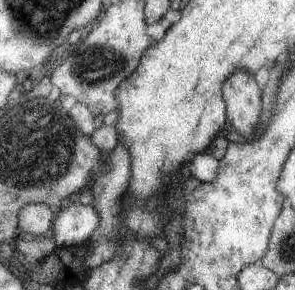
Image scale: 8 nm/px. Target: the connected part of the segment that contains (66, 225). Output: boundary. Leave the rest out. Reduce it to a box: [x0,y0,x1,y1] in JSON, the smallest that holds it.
[52,204,98,249]

